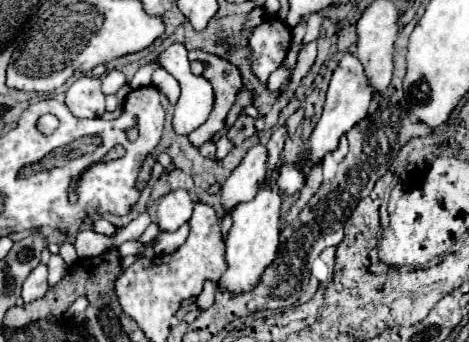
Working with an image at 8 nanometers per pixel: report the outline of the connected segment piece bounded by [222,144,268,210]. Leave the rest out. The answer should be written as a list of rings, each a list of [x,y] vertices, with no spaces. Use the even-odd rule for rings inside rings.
[[[256,144],[246,152],[242,162],[222,184],[224,210],[234,210],[236,204],[248,202],[256,196],[258,186],[266,178],[266,162],[268,162],[268,148],[264,144]]]

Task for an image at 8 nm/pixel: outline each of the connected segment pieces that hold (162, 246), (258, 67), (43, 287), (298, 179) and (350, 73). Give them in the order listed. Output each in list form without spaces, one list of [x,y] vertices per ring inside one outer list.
[[[185,223],[178,230],[174,230],[174,232],[160,233],[154,244],[155,254],[157,256],[164,256],[178,250],[186,242],[189,232],[190,226],[188,223]]]
[[[274,16],[264,18],[262,24],[252,28],[252,32],[250,32],[250,62],[252,62],[254,76],[262,84],[266,84],[270,72],[274,72],[284,62],[290,42],[292,42],[290,28]]]
[[[38,264],[32,274],[28,274],[28,278],[24,280],[24,286],[22,286],[22,300],[28,302],[28,300],[34,300],[34,298],[40,298],[46,290],[48,290],[48,282],[46,282],[46,266],[44,264]]]
[[[282,166],[280,170],[278,170],[278,180],[276,180],[276,184],[278,184],[278,188],[282,190],[282,192],[286,192],[286,194],[292,194],[292,192],[298,192],[300,188],[302,188],[302,184],[304,184],[304,178],[306,178],[306,170],[304,172],[300,172],[300,170],[296,170],[296,166]]]
[[[346,52],[344,58],[338,62],[334,74],[332,74],[330,88],[328,88],[328,94],[326,94],[324,112],[322,112],[322,118],[320,118],[316,130],[310,136],[310,152],[308,152],[306,158],[322,160],[328,152],[332,152],[338,146],[340,136],[346,134],[354,124],[358,124],[360,120],[366,118],[372,94],[374,94],[374,90],[368,82],[368,76],[364,74],[362,62],[356,58],[356,54]]]

